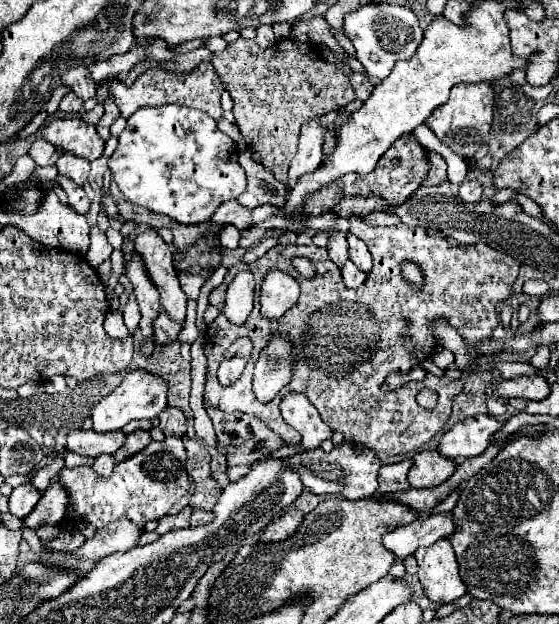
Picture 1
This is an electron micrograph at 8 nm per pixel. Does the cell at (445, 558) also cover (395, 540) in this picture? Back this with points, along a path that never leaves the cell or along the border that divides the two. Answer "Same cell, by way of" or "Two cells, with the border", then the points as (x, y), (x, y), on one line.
Two cells, with the border (413, 555), (415, 553), (415, 550), (418, 550), (420, 547), (432, 546), (437, 540), (442, 540), (443, 538), (449, 537)

